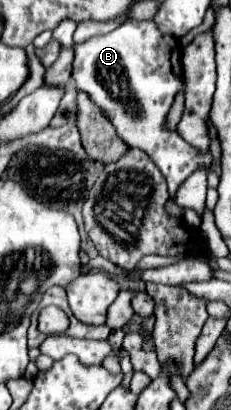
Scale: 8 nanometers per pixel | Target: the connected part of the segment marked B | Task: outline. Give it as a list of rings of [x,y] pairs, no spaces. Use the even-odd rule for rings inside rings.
[[[128,18],[114,32],[76,44],[74,52],[76,58],[72,78],[76,80],[78,90],[90,96],[100,112],[112,122],[116,134],[128,144],[128,148],[140,148],[152,158],[168,182],[170,200],[174,200],[180,184],[190,174],[198,168],[210,168],[210,152],[198,152],[178,132],[164,128],[176,94],[186,88],[180,62],[180,44],[176,38],[162,34],[152,20],[144,22]]]

